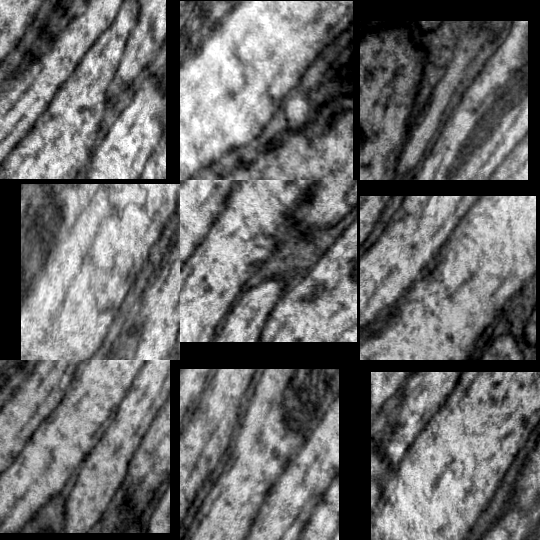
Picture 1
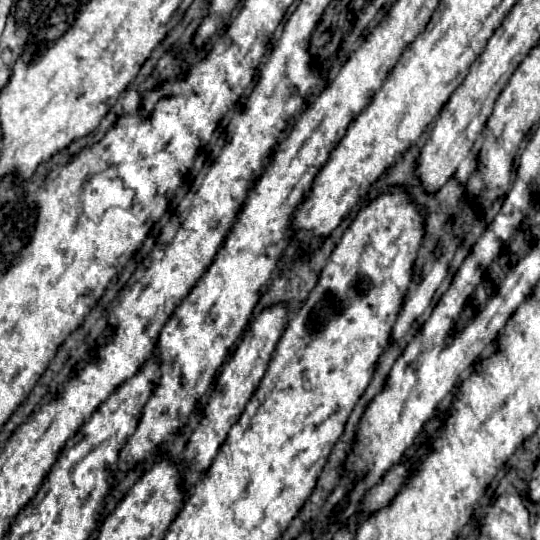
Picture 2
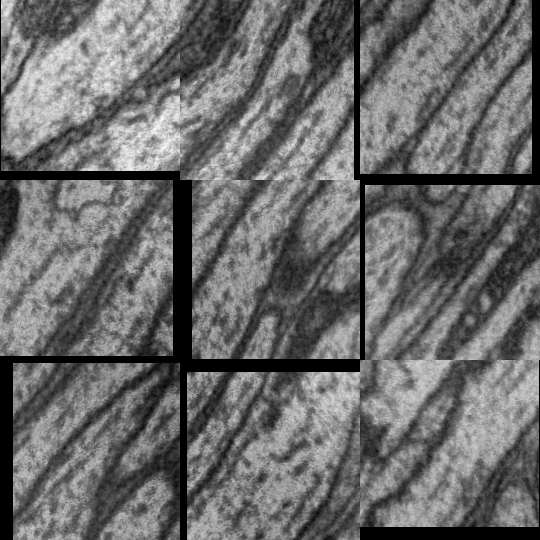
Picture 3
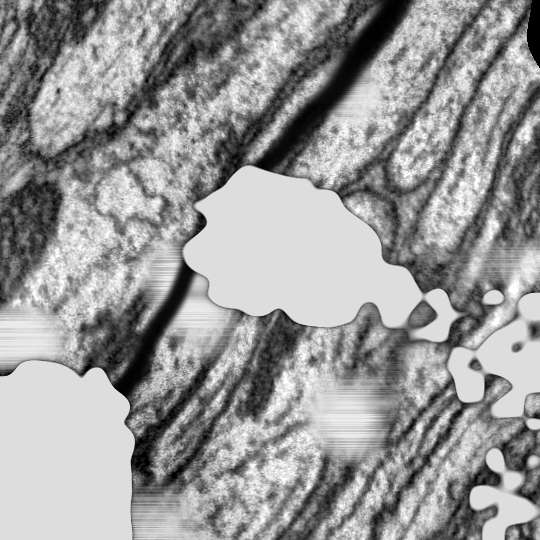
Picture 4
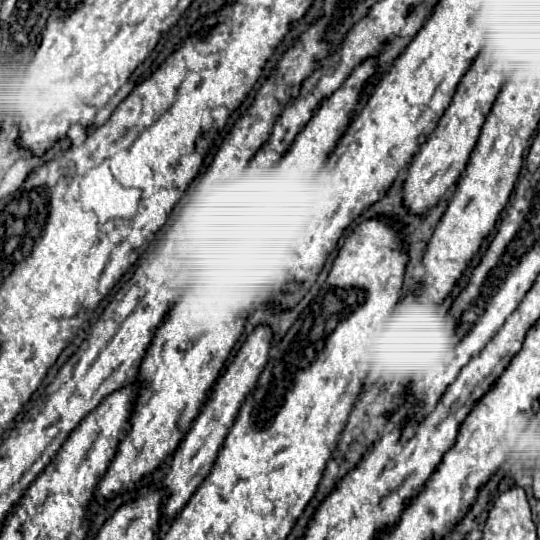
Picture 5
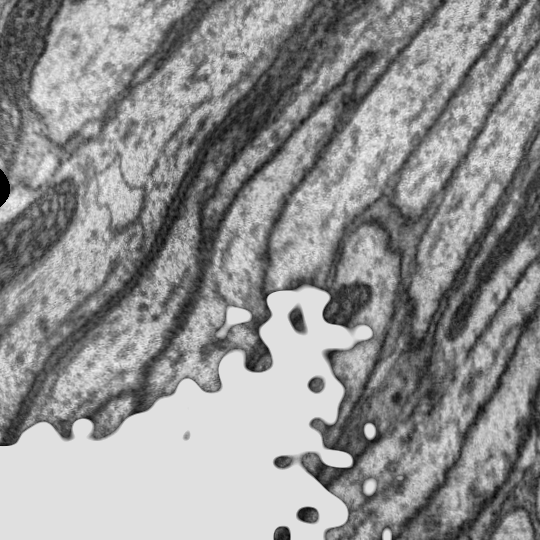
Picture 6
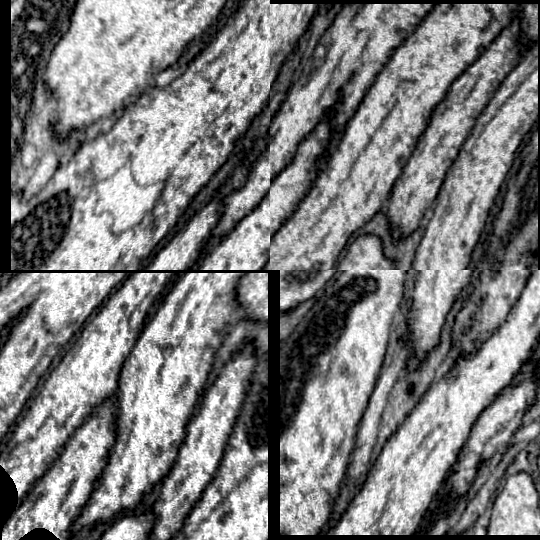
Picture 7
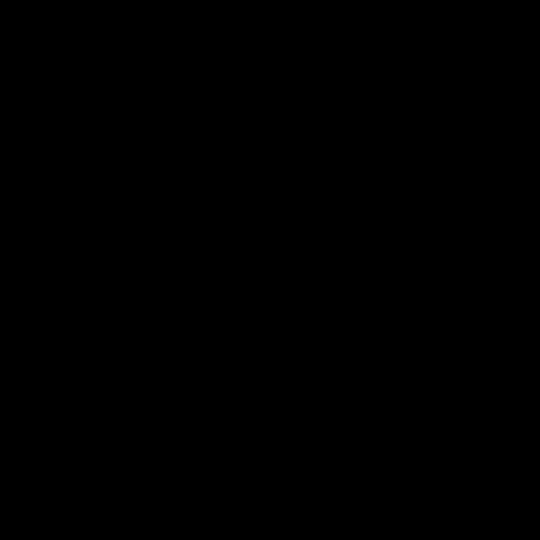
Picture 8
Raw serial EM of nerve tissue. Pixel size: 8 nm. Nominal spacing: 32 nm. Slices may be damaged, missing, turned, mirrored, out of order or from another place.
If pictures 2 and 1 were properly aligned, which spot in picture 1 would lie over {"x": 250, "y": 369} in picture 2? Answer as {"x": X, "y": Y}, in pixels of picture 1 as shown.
{"x": 439, "y": 380}

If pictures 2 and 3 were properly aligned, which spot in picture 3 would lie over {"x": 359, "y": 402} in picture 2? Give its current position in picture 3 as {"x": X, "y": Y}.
{"x": 358, "y": 417}

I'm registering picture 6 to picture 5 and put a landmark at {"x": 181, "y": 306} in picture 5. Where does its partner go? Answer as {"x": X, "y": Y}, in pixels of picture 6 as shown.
{"x": 197, "y": 313}

